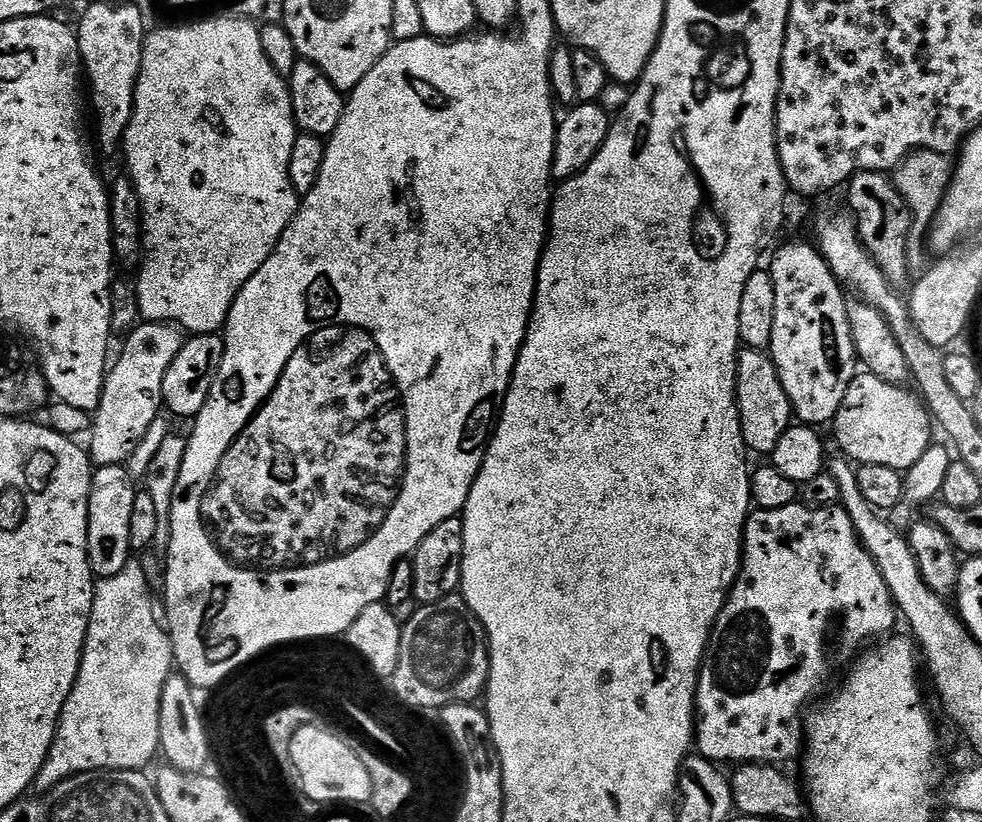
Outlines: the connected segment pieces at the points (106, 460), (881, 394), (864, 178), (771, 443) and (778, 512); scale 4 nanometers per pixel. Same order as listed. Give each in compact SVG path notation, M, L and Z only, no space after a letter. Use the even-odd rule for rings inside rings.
M140 322L127 333L125 340L128 341L120 357L111 361L104 377L102 398L91 417L92 437L86 443L86 451L96 468L127 465L134 450L146 438L151 423L162 412L162 378L166 378L170 362L178 358L185 339L185 333L175 324Z
M865 371L853 378L834 421L836 444L849 461L907 470L926 454L934 440L934 421L919 395L908 390Z
M883 171L857 172L846 185L848 208L852 211L851 223L870 258L886 276L886 282L900 290L908 280L908 240L904 237L906 205L896 191L893 181Z
M744 348L736 357L736 401L740 407L740 425L745 449L752 454L755 452L771 454L774 446L778 446L778 438L782 438L782 434L786 434L786 430L793 427L794 417L790 398L786 398L786 390L782 390L782 378L778 378L778 370L767 351Z
M797 502L781 508L765 508L751 513L744 527L744 554L740 557L740 573L728 594L728 600L712 627L712 637L708 640L708 650L704 654L704 663L700 665L700 681L696 687L696 734L694 748L699 755L713 762L729 760L732 766L741 764L783 765L783 760L792 760L802 752L802 724L796 719L805 711L804 703L824 684L824 671L827 668L847 669L865 651L866 646L883 641L893 631L898 621L898 609L892 603L892 595L870 554L860 543L860 536L850 522L843 506L835 508L807 508L803 502Z

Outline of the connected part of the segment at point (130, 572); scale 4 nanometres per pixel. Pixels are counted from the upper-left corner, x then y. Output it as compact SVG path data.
M130 562L122 566L116 576L105 576L97 583L78 678L60 715L60 725L56 728L56 737L48 751L48 760L36 775L34 788L37 793L48 792L54 785L72 776L80 776L83 772L144 770L158 756L162 690L168 677L173 675L174 657L172 638L162 627L161 621L160 624L156 621L152 594L153 589L149 587L139 562Z

